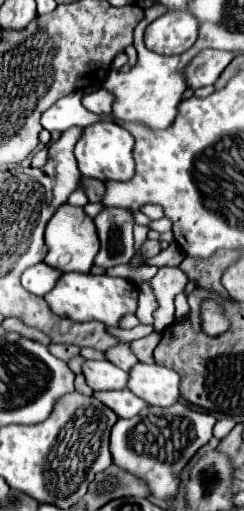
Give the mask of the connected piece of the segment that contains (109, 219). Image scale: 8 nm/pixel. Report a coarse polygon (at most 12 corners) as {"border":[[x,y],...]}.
{"border":[[129,209],[95,217],[101,249],[95,265],[109,269],[135,255]]}

